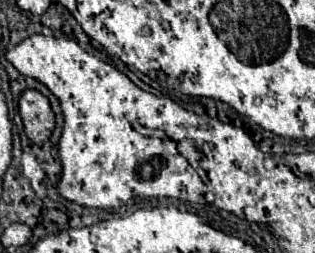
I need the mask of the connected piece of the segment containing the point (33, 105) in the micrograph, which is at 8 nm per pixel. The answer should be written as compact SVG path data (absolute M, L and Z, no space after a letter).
M26 89L18 101L24 131L32 143L44 143L54 131L54 113L48 99L36 91Z

